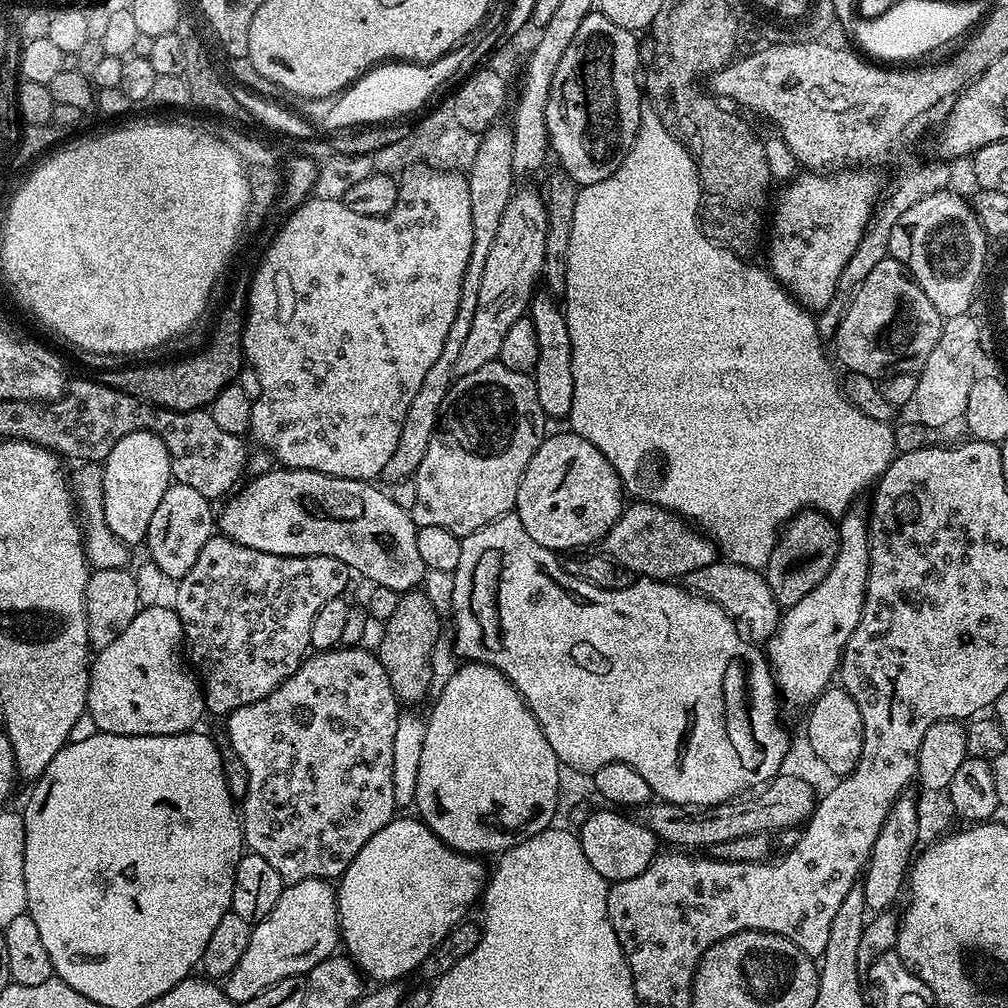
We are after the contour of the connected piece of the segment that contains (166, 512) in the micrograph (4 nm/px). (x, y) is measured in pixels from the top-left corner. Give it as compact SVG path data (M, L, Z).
M171 483L166 494L162 494L162 502L154 509L150 517L150 526L146 537L146 549L152 555L152 564L172 582L178 582L194 566L198 554L202 554L202 546L214 535L214 504L207 500L194 486Z

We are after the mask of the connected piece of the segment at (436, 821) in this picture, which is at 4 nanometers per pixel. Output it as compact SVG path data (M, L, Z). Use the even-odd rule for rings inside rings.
M464 662L435 699L432 713L426 716L414 803L424 825L455 852L477 858L487 857L487 852L507 852L518 843L521 834L529 840L534 834L546 831L555 821L552 819L560 800L562 765L554 750L550 750L542 726L538 726L520 691L492 665Z

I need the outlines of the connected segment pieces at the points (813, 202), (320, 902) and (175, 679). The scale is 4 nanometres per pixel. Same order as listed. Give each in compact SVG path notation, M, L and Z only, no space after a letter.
M804 170L791 177L781 187L785 188L780 197L775 197L766 268L781 288L809 310L821 310L835 298L840 275L872 223L882 188L880 192L879 178L866 171L870 170L840 170L835 174Z
M306 878L302 882L288 884L274 910L270 910L267 918L258 921L253 927L250 942L246 942L246 954L242 954L242 962L238 962L232 975L223 981L224 993L233 1005L243 1006L262 990L274 986L274 982L282 982L282 978L304 976L314 966L318 966L318 962L333 955L340 943L340 912L336 909L336 888L329 881L320 878Z
M160 604L153 608L141 607L134 622L110 646L99 649L91 661L86 712L94 718L97 729L115 736L173 736L193 731L206 709L201 685L189 669L189 673L184 669L184 660L180 657L180 648L182 652L185 644L182 622L175 607L163 608Z

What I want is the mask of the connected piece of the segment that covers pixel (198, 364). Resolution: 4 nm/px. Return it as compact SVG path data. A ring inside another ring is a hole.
M241 286L236 288L228 296L220 317L216 320L216 329L212 332L212 341L201 352L193 356L184 356L181 360L172 360L169 364L148 364L145 368L116 368L102 376L103 383L109 384L114 390L122 394L130 394L138 398L143 404L153 404L156 408L168 408L171 412L195 412L207 409L222 394L227 384L233 383L239 377L241 368L245 367L244 358L244 313L248 303L248 289Z

